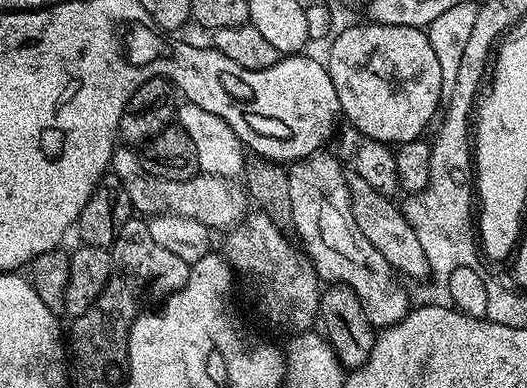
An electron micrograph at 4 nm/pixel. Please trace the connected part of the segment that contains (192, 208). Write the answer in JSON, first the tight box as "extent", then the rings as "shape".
{"extent":[109,145,249,233],"shape":[[[127,145],[116,146],[115,152],[111,155],[109,171],[117,177],[117,181],[121,181],[125,193],[129,193],[132,208],[143,217],[153,215],[193,217],[201,221],[201,225],[211,228],[212,232],[219,233],[238,227],[249,211],[249,199],[246,194],[227,195],[232,186],[228,180],[202,173],[194,175],[189,181],[169,181],[153,177],[153,173],[149,173],[145,165],[141,165],[138,154]]]}

